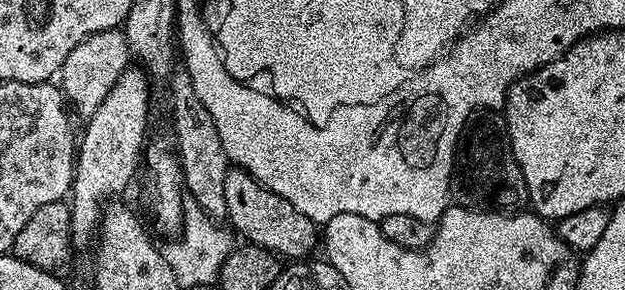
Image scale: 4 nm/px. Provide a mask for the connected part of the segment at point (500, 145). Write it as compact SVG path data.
M482 109L468 116L458 135L458 147L454 151L450 190L461 206L470 207L473 211L514 213L527 206L530 194L524 173L520 173L520 165L510 148L505 114Z

